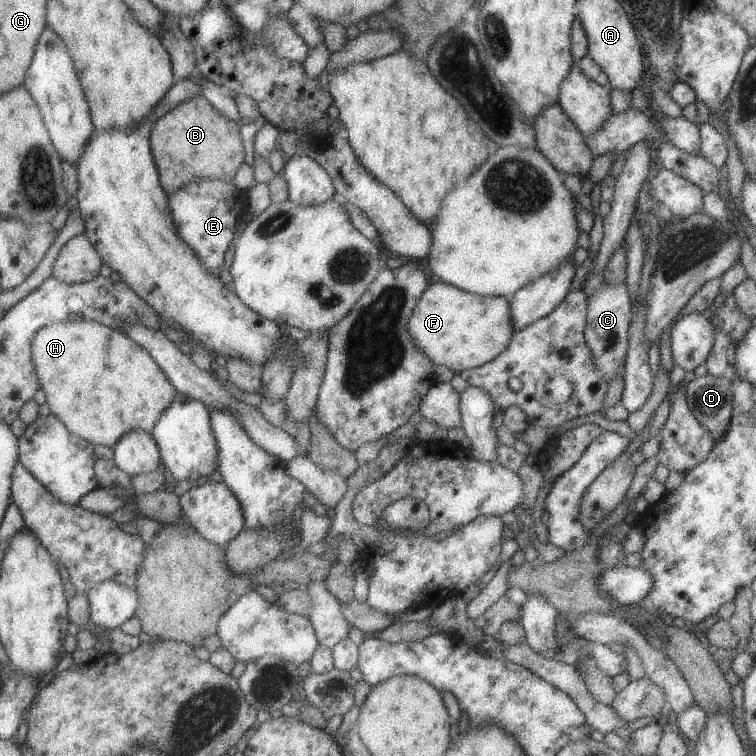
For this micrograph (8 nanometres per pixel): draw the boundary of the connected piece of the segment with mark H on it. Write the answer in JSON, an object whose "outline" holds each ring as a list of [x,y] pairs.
{"outline":[[[77,320],[74,322],[55,322],[54,324],[40,328],[40,330],[36,332],[36,336],[32,338],[32,362],[34,362],[34,366],[36,366],[38,382],[47,397],[46,402],[51,408],[51,413],[56,415],[70,432],[81,436],[81,438],[84,438],[84,440],[87,440],[94,446],[98,444],[98,446],[102,445],[108,446],[109,448],[116,448],[118,442],[122,440],[122,436],[128,434],[128,432],[132,432],[132,430],[144,430],[144,432],[152,434],[152,428],[154,428],[156,422],[160,420],[162,412],[172,404],[174,396],[178,394],[174,385],[171,384],[166,374],[162,372],[160,366],[156,364],[156,361],[148,354],[147,350],[144,350],[140,344],[136,344],[124,331],[104,326],[96,321]]]}

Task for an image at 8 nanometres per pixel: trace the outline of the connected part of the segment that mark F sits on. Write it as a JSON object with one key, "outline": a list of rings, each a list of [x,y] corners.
{"outline":[[[432,279],[420,296],[408,322],[408,332],[432,364],[446,366],[452,372],[473,369],[494,360],[508,348],[513,333],[507,297],[472,294],[453,284]]]}

